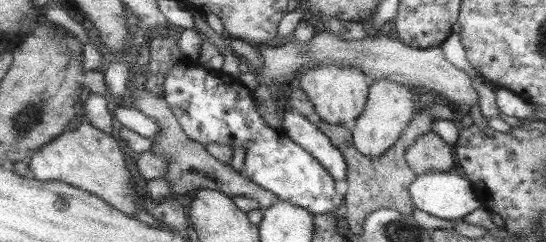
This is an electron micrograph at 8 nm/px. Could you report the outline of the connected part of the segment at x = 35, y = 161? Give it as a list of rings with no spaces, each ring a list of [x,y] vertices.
[[[83,106],[78,112],[82,114],[78,127],[73,131],[63,132],[57,139],[53,139],[51,143],[47,143],[31,155],[28,163],[30,176],[43,181],[59,180],[73,187],[82,188],[83,191],[91,192],[106,200],[108,204],[114,205],[120,212],[135,216],[137,209],[141,207],[135,205],[137,203],[135,182],[127,169],[127,161],[119,143],[111,137],[111,134],[89,123]]]

